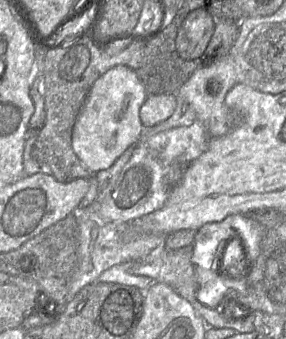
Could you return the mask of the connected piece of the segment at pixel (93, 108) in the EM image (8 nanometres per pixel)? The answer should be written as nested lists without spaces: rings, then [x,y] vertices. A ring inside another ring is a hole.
[[[117,65],[109,69],[94,82],[72,132],[73,150],[91,172],[97,173],[100,170],[108,169],[128,147],[136,144],[141,139],[143,125],[139,112],[146,98],[147,92],[136,72],[125,65]]]

